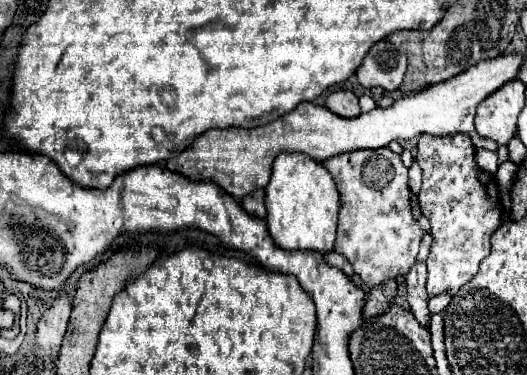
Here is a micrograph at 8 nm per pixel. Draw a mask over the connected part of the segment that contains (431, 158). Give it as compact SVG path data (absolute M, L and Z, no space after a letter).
M422 134L416 146L416 164L422 168L422 190L418 202L432 224L432 248L426 260L428 294L456 294L470 282L480 262L490 254L490 236L502 224L502 202L492 174L482 172L474 162L474 146L468 134L428 136Z

